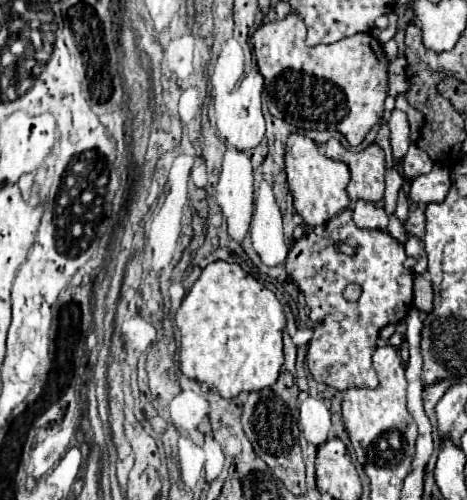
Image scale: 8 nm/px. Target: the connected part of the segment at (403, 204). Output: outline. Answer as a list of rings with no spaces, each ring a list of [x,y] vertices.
[[[401,188],[399,192],[399,200],[397,200],[397,210],[395,214],[399,216],[399,220],[405,220],[407,214],[409,214],[409,198],[407,198],[407,192]]]

